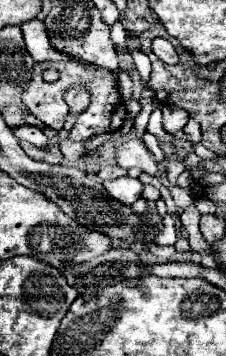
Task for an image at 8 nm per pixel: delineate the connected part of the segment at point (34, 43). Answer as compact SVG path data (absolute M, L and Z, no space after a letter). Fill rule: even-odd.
M28 20L28 22L24 22L20 28L22 28L22 34L24 34L26 48L28 48L30 56L32 56L36 62L42 62L42 60L74 60L72 56L60 54L60 52L56 52L56 50L50 46L46 28L44 28L44 24L42 24L40 20Z

